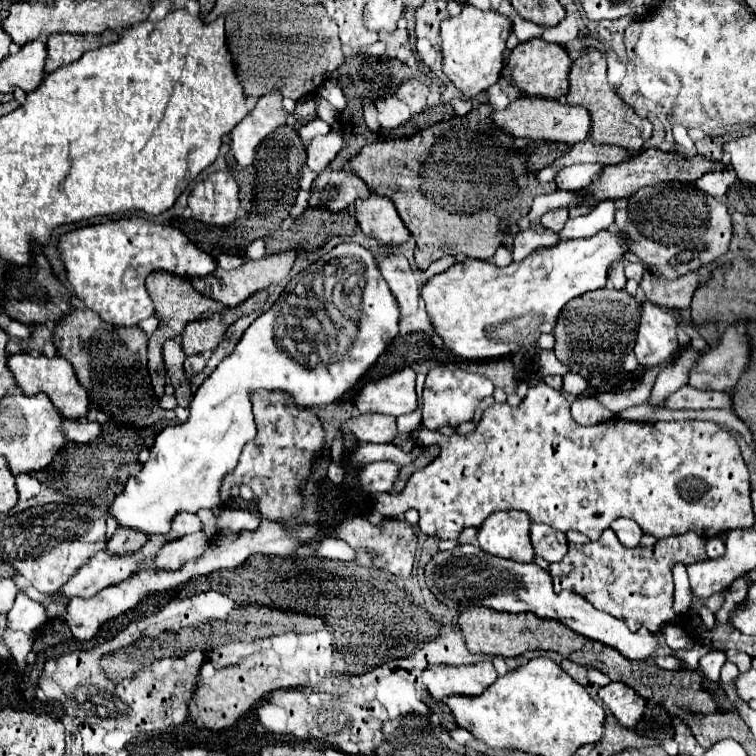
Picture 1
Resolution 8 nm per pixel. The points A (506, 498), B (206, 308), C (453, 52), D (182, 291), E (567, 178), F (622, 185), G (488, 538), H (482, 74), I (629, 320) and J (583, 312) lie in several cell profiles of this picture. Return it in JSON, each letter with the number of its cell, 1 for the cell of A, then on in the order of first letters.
{"A":1,"B":2,"C":3,"D":2,"E":4,"F":5,"G":6,"H":3,"I":7,"J":7}

